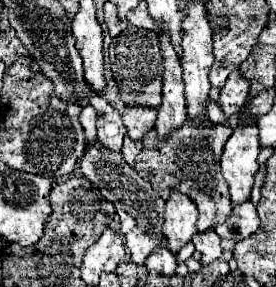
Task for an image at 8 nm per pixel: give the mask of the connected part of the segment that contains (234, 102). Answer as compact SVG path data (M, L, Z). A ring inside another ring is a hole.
M234 70L234 72L228 76L226 84L220 88L220 96L218 96L218 100L216 100L226 118L230 118L232 114L236 114L236 112L244 106L244 102L246 102L246 98L248 98L248 92L250 92L248 80L242 78L242 76L238 74L238 70Z

